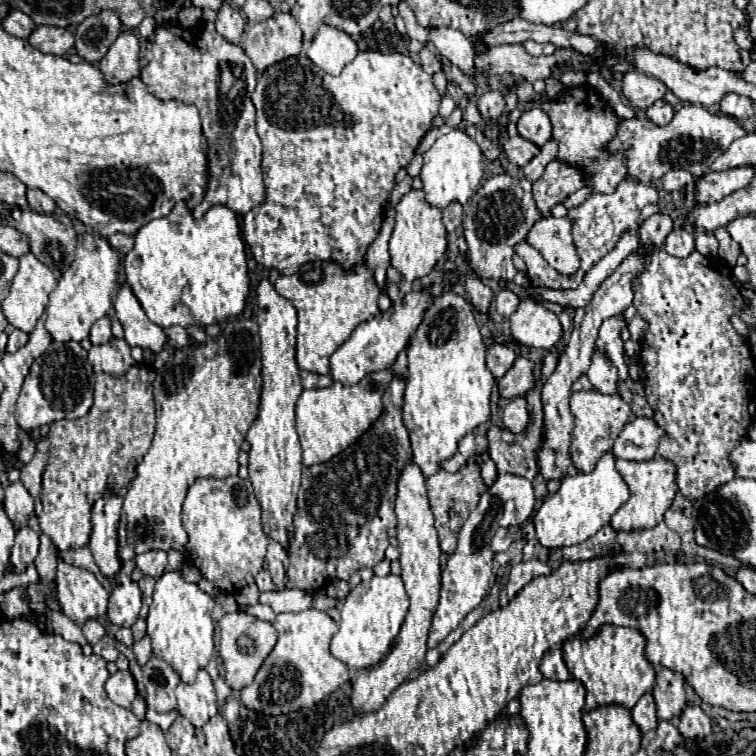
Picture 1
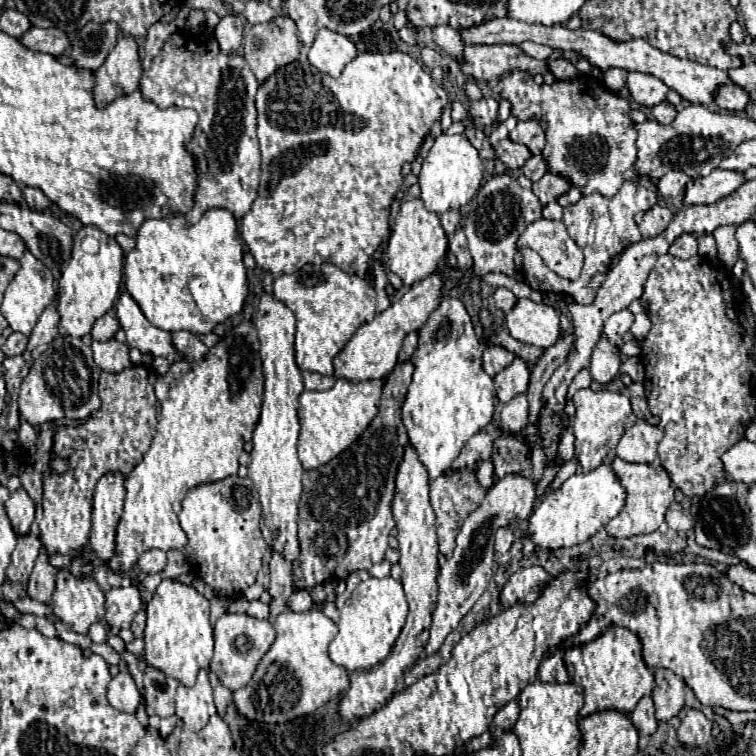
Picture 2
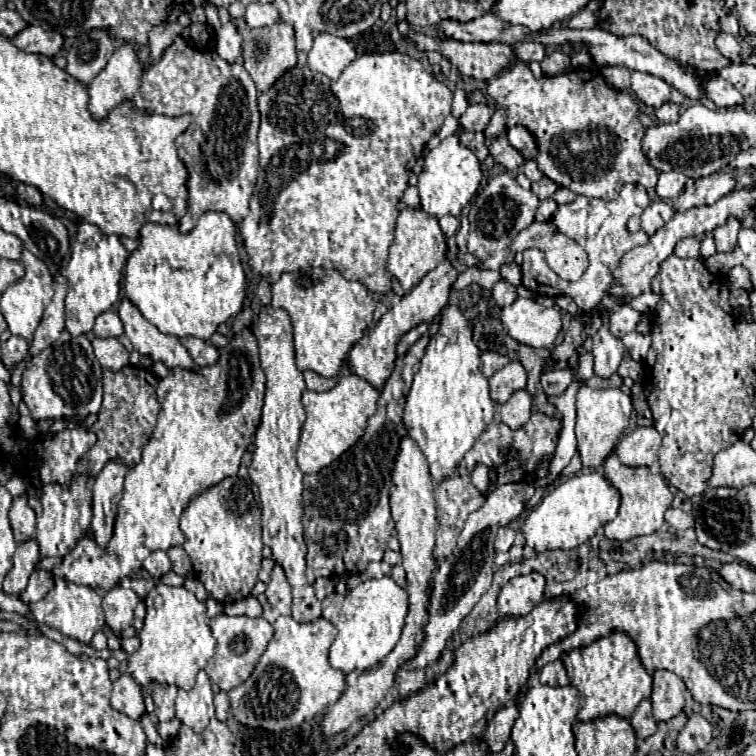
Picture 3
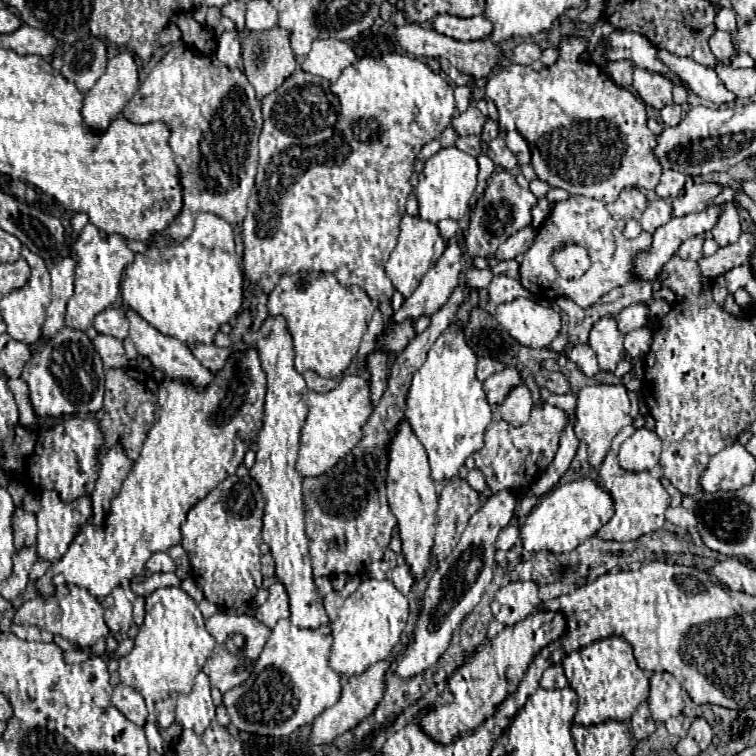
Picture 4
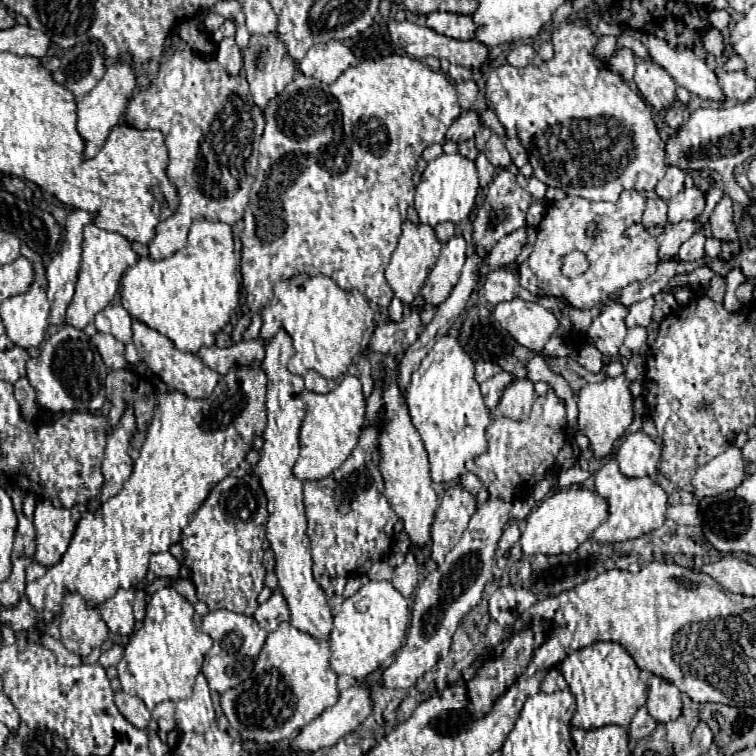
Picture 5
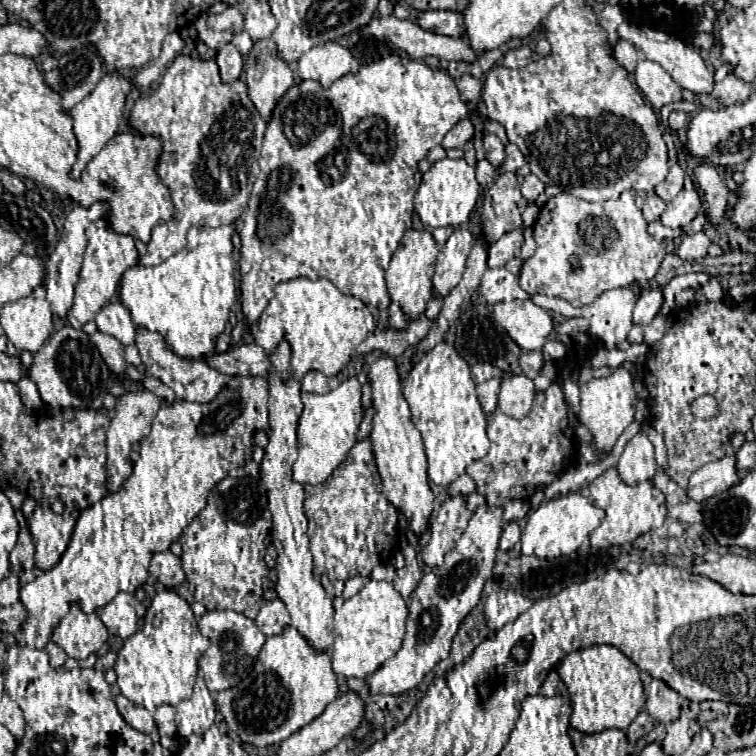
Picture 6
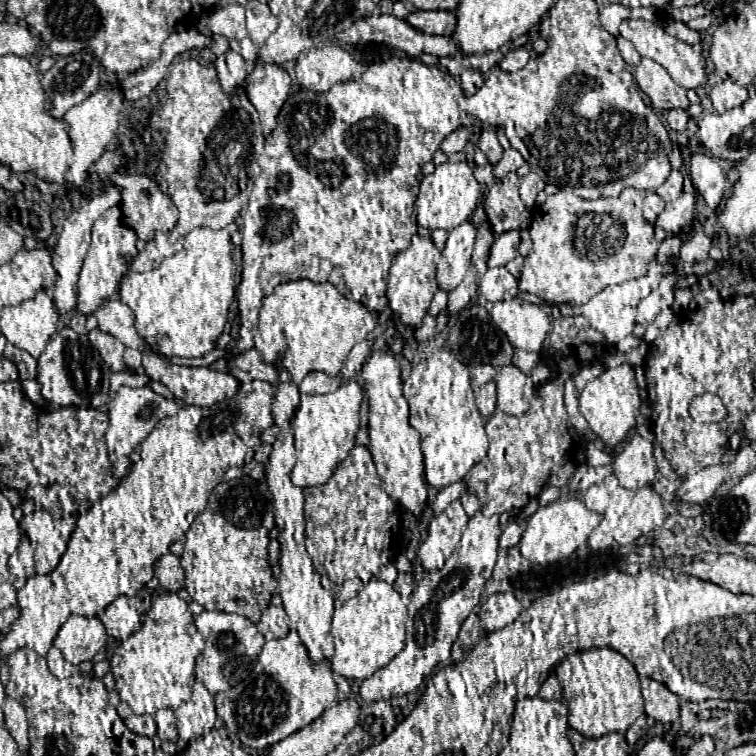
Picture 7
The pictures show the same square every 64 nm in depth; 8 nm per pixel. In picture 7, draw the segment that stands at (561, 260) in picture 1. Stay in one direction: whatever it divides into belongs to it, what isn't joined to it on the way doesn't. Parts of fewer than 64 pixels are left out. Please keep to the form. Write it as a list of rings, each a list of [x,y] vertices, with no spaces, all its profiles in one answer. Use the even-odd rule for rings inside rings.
[[[508,230],[500,236],[496,236],[494,244],[490,248],[488,266],[504,266],[510,260],[514,260],[518,256],[518,244],[520,244],[518,230]]]

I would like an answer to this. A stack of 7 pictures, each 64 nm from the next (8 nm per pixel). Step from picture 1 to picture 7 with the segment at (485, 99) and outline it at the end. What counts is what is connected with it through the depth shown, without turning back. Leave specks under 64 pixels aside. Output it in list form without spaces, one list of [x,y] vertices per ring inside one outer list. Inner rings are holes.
[[[466,126],[456,128],[452,134],[448,134],[448,136],[444,138],[440,150],[444,150],[448,156],[450,156],[450,154],[456,154],[456,152],[462,152],[464,146],[466,146],[466,142],[468,142],[468,136],[470,136],[470,132],[468,132]]]

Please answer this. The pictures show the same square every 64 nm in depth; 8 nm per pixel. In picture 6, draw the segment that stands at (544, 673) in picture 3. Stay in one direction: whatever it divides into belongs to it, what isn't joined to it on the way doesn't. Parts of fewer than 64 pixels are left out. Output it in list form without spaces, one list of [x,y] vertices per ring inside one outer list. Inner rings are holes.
[[[550,670],[548,678],[544,680],[542,688],[540,688],[540,694],[542,696],[552,696],[552,694],[558,694],[560,692],[560,676],[556,674],[556,670]]]

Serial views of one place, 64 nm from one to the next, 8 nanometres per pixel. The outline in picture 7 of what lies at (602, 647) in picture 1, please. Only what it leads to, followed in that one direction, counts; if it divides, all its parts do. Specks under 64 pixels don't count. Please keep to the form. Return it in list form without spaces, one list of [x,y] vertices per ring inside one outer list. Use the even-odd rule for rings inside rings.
[[[592,648],[568,654],[558,666],[556,676],[564,688],[570,706],[570,726],[586,738],[600,738],[610,732],[624,734],[640,714],[644,714],[644,700],[640,694],[640,680],[634,666],[612,648]]]

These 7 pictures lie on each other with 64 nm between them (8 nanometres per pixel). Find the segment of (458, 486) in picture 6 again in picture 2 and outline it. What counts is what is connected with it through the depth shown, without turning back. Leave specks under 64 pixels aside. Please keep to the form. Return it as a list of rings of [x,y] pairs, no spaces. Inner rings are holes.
[[[483,461],[476,469],[478,482],[482,484],[482,488],[490,488],[494,484],[494,465],[492,461]]]

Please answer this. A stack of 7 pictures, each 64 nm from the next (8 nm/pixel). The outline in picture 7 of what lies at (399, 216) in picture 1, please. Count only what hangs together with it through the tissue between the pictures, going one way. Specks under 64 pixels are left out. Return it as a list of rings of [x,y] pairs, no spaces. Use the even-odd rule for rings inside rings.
[[[418,234],[412,238],[410,246],[404,252],[398,252],[394,256],[386,278],[386,296],[390,300],[390,308],[394,310],[394,314],[398,314],[402,324],[416,328],[426,316],[430,300],[438,290],[436,276],[434,276],[438,260],[440,260],[440,250],[434,246],[432,238],[422,238]]]

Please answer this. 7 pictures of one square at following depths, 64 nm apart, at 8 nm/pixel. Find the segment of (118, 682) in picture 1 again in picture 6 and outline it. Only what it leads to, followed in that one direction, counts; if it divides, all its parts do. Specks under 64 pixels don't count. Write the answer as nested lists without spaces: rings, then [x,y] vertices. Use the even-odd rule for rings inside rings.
[[[122,694],[116,696],[116,706],[118,706],[118,712],[122,714],[122,718],[124,718],[132,728],[136,728],[136,730],[140,730],[140,732],[144,732],[144,734],[150,734],[150,732],[152,732],[152,728],[154,728],[154,718],[152,718],[152,714],[150,714],[146,708],[130,702],[130,700],[124,698]]]

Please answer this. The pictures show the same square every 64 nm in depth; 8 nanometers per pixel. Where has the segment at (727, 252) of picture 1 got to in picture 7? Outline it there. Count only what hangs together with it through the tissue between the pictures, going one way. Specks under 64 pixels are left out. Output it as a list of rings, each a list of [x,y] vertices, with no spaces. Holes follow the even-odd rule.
[[[696,152],[690,160],[690,178],[710,208],[718,208],[726,194],[728,162],[714,160],[704,152]]]

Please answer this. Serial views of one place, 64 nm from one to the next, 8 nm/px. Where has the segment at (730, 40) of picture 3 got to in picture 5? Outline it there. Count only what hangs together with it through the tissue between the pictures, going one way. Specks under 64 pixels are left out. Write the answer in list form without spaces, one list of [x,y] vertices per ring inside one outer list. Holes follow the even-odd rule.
[[[710,28],[710,30],[708,30],[704,36],[702,36],[702,42],[704,42],[706,50],[708,50],[712,56],[720,58],[720,56],[724,54],[726,44],[724,44],[724,36],[722,36],[722,32],[720,32],[720,30]]]

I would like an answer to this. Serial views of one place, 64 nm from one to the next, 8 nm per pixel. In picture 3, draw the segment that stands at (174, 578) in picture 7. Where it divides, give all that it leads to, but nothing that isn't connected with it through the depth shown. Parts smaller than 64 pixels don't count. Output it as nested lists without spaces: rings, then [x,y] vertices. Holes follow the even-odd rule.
[[[154,550],[154,552],[150,552],[150,556],[142,562],[142,568],[144,568],[150,576],[156,578],[156,576],[164,576],[164,574],[168,574],[170,568],[172,568],[172,564],[170,564],[166,552],[162,552],[162,550]]]

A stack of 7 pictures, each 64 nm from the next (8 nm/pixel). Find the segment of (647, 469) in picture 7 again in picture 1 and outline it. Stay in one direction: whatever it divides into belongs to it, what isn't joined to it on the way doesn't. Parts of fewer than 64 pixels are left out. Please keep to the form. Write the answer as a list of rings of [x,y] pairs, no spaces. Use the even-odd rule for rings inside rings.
[[[638,416],[622,428],[614,442],[612,454],[624,460],[652,460],[662,434],[664,430],[652,418]]]

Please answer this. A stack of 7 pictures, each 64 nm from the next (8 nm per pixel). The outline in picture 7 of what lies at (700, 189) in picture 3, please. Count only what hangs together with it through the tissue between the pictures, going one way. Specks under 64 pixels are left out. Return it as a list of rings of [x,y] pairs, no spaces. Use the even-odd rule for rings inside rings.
[[[682,192],[674,202],[666,204],[664,212],[656,220],[656,226],[668,232],[680,232],[684,226],[688,226],[694,220],[694,206],[696,206],[694,194]]]

